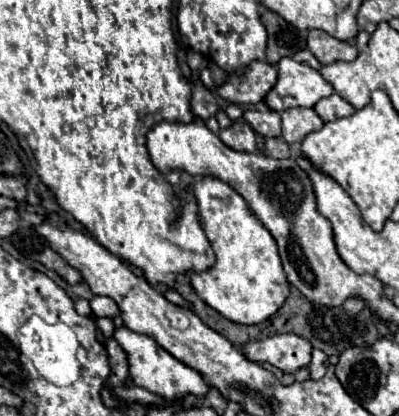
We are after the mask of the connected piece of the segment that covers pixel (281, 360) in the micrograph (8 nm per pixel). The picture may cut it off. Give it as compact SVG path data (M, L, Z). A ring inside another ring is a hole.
M280 333L260 341L248 341L240 345L240 351L254 363L268 361L284 373L294 373L310 363L312 345L294 333Z

